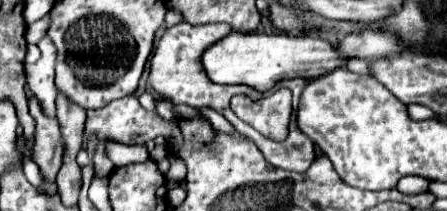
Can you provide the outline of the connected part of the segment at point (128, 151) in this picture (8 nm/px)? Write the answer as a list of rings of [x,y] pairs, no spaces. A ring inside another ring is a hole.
[[[104,140],[104,154],[112,160],[112,164],[124,166],[140,160],[148,160],[148,150],[146,146],[130,146],[130,144],[120,144],[114,140]]]

